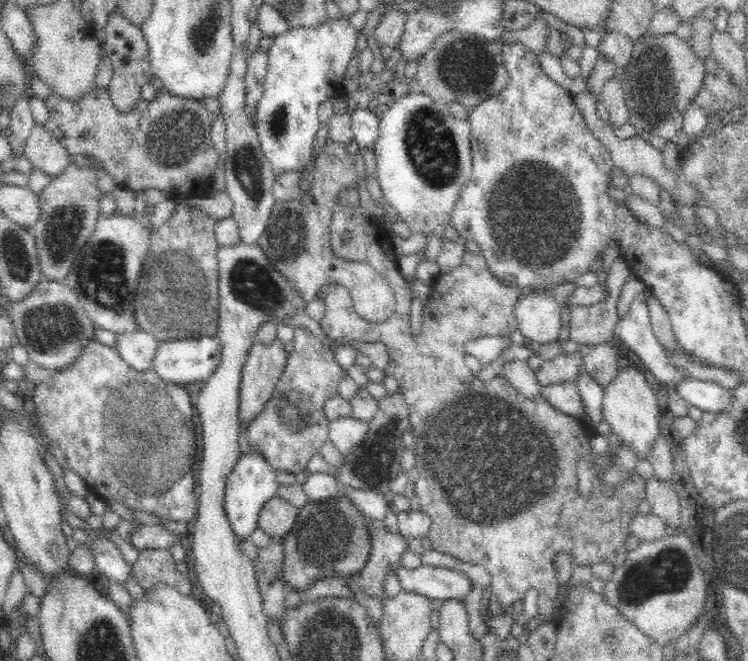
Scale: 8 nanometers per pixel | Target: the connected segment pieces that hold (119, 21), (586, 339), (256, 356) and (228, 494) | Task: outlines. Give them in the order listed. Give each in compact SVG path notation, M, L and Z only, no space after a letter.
M116 10L108 16L103 28L105 38L104 52L108 54L113 65L112 80L108 85L108 96L120 112L128 112L132 106L141 100L141 90L145 84L150 83L153 73L141 28L130 23L122 13Z
M616 292L610 298L592 305L572 305L569 320L569 338L582 345L612 341L620 318L616 309Z
M278 338L271 345L262 345L257 340L254 342L252 348L250 348L250 354L246 358L246 364L242 368L239 399L241 403L239 407L240 425L248 426L272 399L277 382L284 372L286 362L288 362L288 356L289 354Z
M250 449L246 454L240 454L236 466L226 482L224 508L230 527L239 540L248 540L256 530L258 516L262 506L277 495L279 483L276 481L277 471L259 454L256 449Z

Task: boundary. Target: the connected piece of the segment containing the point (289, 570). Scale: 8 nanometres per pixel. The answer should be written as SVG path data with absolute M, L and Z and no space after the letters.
M342 493L338 498L332 500L322 500L310 502L307 500L306 506L299 510L294 529L282 540L284 556L280 572L283 583L290 588L297 590L301 596L306 590L326 577L338 575L340 577L356 577L364 568L368 555L370 555L370 533L366 527L365 520L368 519L354 506L352 500L348 500Z

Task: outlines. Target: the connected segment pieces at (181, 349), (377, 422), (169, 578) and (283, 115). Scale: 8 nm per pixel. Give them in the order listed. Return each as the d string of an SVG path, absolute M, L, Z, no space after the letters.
M201 336L197 339L170 339L159 343L152 370L164 381L184 387L184 385L198 382L198 380L206 382L216 368L220 355L221 344L215 336Z
M399 389L398 392L390 393L378 401L378 405L379 410L369 423L367 438L359 447L358 454L351 453L350 457L344 457L342 466L338 468L336 480L340 490L350 486L356 490L375 490L386 494L390 484L401 472L399 463L405 449L403 437L411 428L405 397Z
M168 549L140 550L137 561L131 565L131 571L140 586L150 592L158 582L163 582L170 588L182 593L182 596L191 596L192 584L176 569L177 563Z
M344 16L337 19L326 17L316 27L289 28L274 37L253 124L275 178L284 172L304 170L314 158L314 140L321 128L318 106L333 99L334 88L340 86L354 56L359 32L348 19Z

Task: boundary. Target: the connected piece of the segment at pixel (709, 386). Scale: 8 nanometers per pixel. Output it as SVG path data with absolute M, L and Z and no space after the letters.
M686 377L679 380L672 388L690 407L695 406L703 413L726 412L732 404L732 391L724 389L716 382L704 382Z

